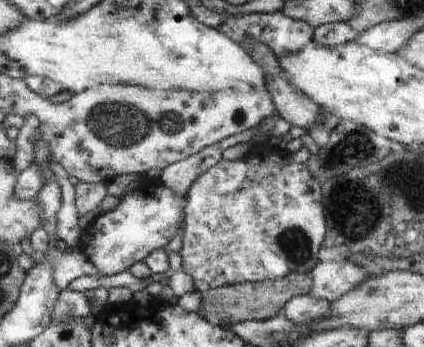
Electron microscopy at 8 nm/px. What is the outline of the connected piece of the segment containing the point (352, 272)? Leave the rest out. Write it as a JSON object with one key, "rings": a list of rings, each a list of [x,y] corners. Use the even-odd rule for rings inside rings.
{"rings":[[[348,259],[341,262],[321,262],[313,268],[310,275],[312,276],[310,296],[330,303],[341,298],[370,276],[364,268],[352,264]]]}

